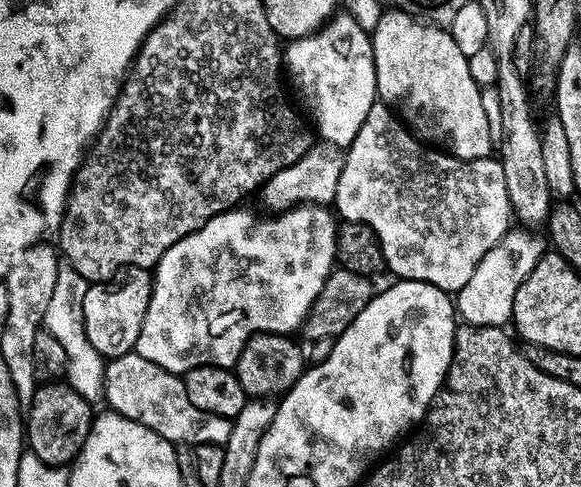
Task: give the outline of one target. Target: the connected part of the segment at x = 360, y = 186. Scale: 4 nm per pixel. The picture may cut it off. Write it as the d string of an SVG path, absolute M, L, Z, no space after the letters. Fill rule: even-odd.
M379 101L373 105L370 113L366 113L366 121L362 121L362 129L358 129L358 137L354 137L354 141L346 149L342 175L338 177L334 207L341 220L361 223L375 233L384 254L387 270L389 272L392 270L393 276L414 281L426 281L449 293L460 291L462 285L466 285L470 281L470 277L474 277L474 269L478 269L478 261L482 261L482 257L486 257L486 253L490 253L490 249L494 249L500 244L501 237L510 229L510 224L514 219L510 205L510 193L506 193L506 173L502 169L499 158L455 159L447 151L433 149L417 139L411 130L397 118L392 108Z

